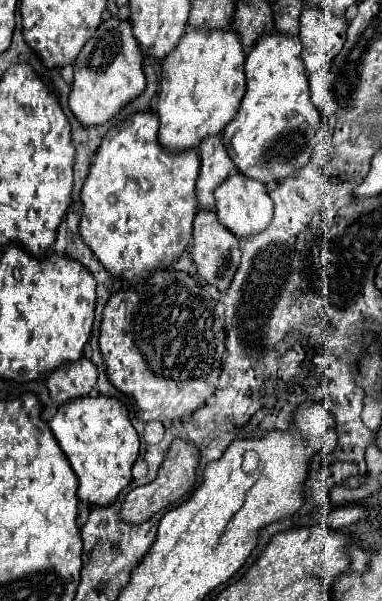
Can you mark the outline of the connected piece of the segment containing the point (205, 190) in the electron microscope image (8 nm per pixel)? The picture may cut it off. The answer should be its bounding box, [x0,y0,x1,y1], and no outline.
[196,136,236,208]

